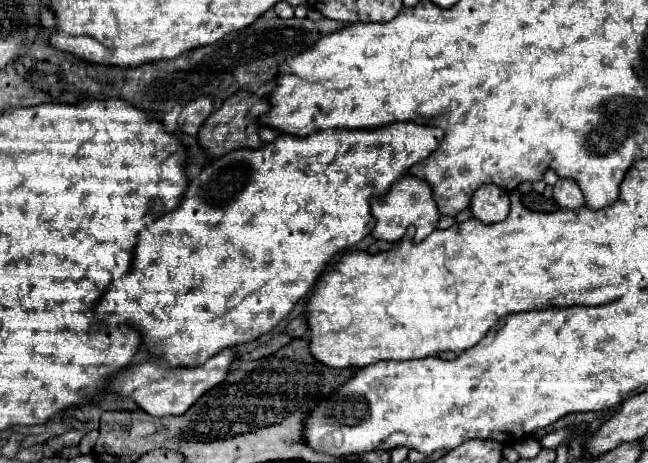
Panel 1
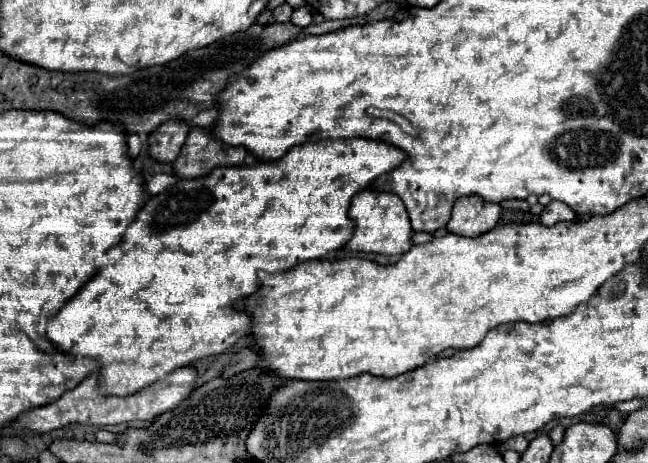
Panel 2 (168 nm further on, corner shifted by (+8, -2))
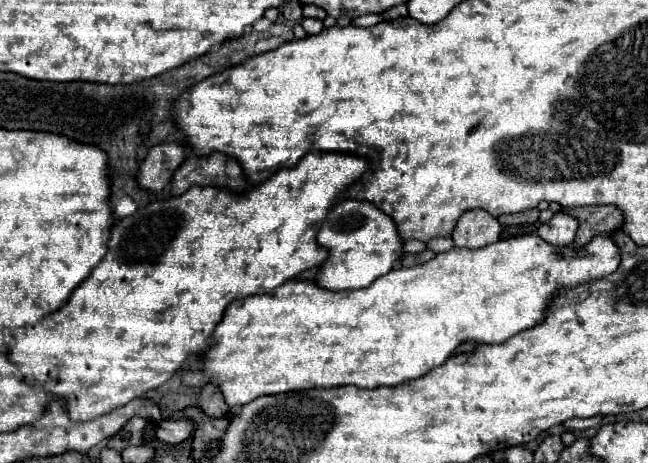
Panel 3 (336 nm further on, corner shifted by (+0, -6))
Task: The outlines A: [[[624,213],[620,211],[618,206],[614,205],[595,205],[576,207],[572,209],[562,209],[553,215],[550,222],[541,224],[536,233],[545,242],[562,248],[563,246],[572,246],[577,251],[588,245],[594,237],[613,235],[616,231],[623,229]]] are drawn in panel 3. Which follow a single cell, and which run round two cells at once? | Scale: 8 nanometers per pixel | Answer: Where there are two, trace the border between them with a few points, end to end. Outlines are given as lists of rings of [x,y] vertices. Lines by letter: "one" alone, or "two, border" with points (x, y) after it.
A: two, border (561, 211), (569, 214), (578, 222), (572, 245)

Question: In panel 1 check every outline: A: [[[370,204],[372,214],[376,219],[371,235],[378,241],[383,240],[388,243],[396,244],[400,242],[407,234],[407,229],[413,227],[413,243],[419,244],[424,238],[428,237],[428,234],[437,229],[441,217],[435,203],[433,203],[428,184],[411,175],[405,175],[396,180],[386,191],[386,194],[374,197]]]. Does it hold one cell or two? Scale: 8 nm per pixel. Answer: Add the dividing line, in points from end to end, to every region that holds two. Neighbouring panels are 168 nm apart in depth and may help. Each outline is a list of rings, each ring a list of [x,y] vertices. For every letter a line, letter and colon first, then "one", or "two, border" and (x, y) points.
A: one

